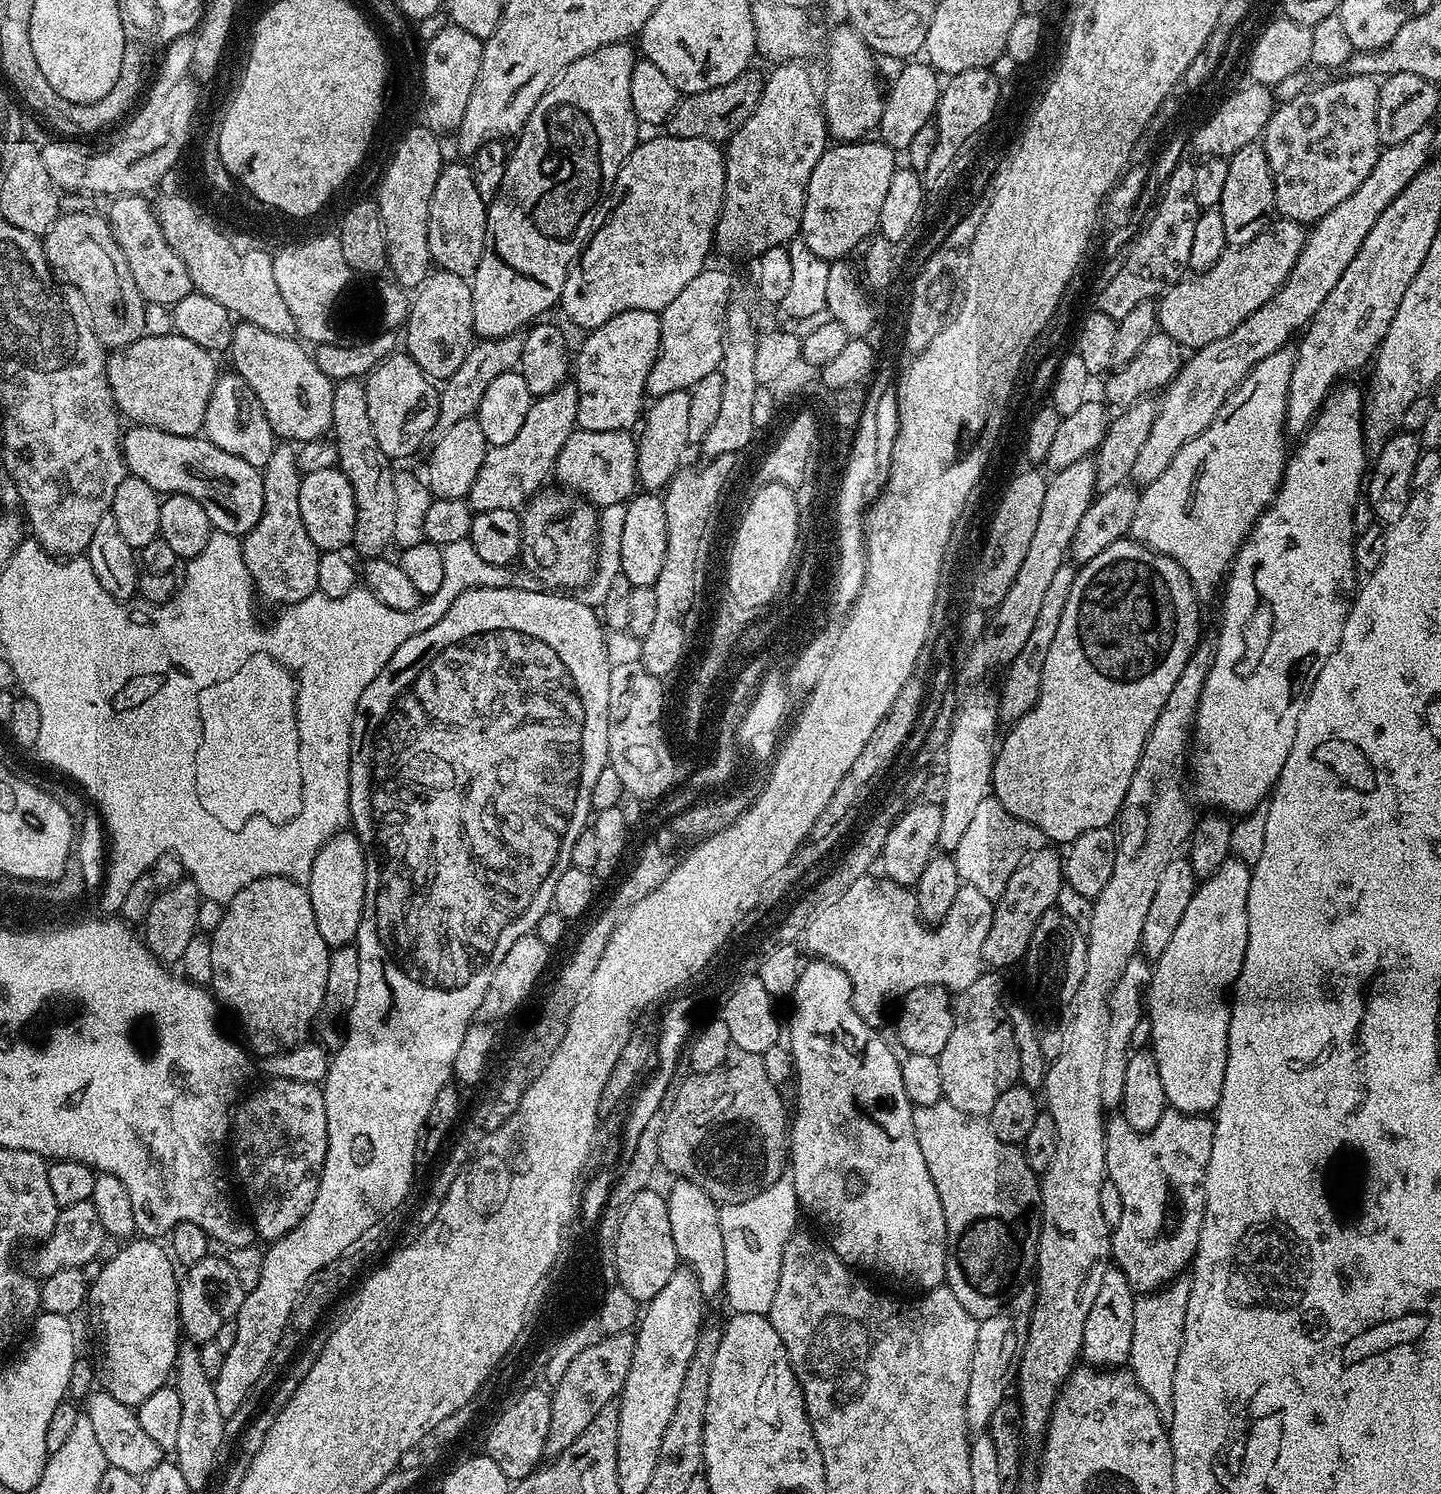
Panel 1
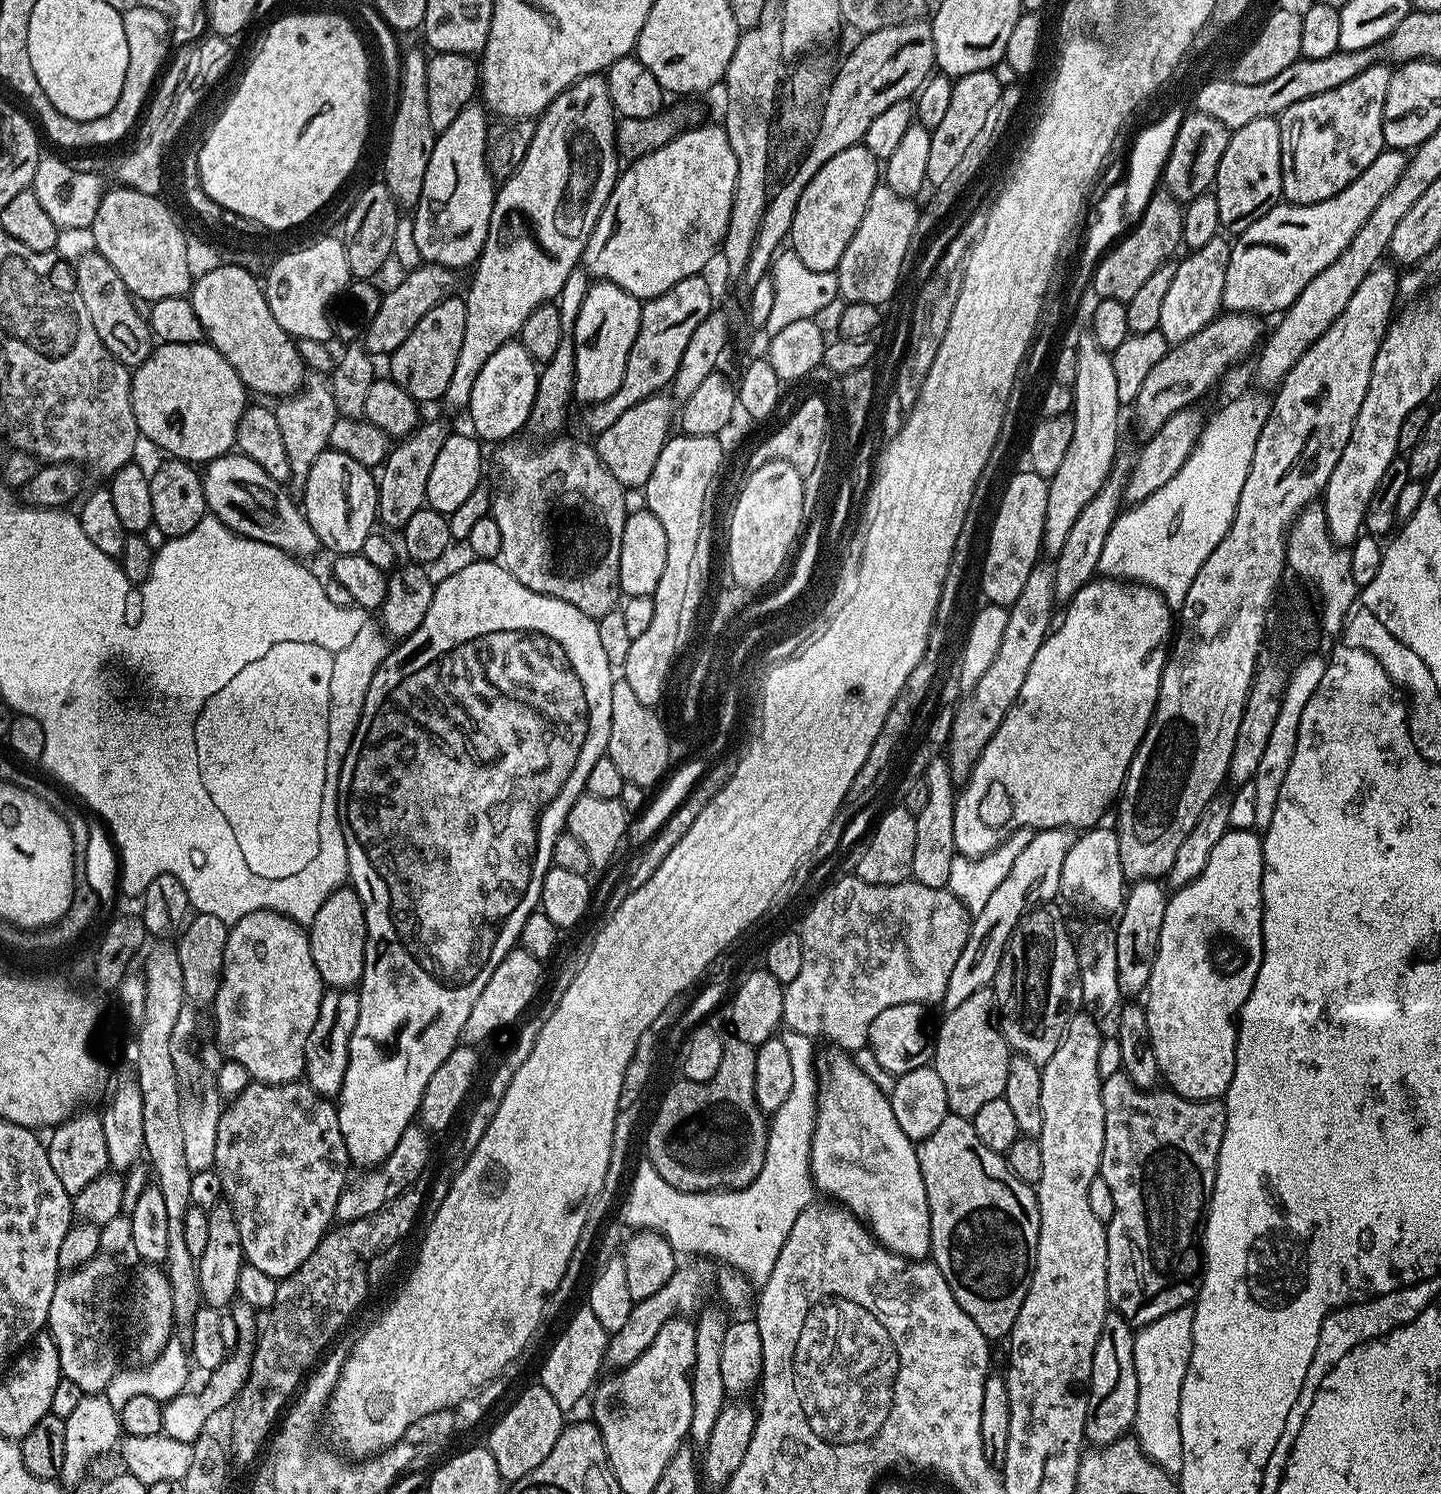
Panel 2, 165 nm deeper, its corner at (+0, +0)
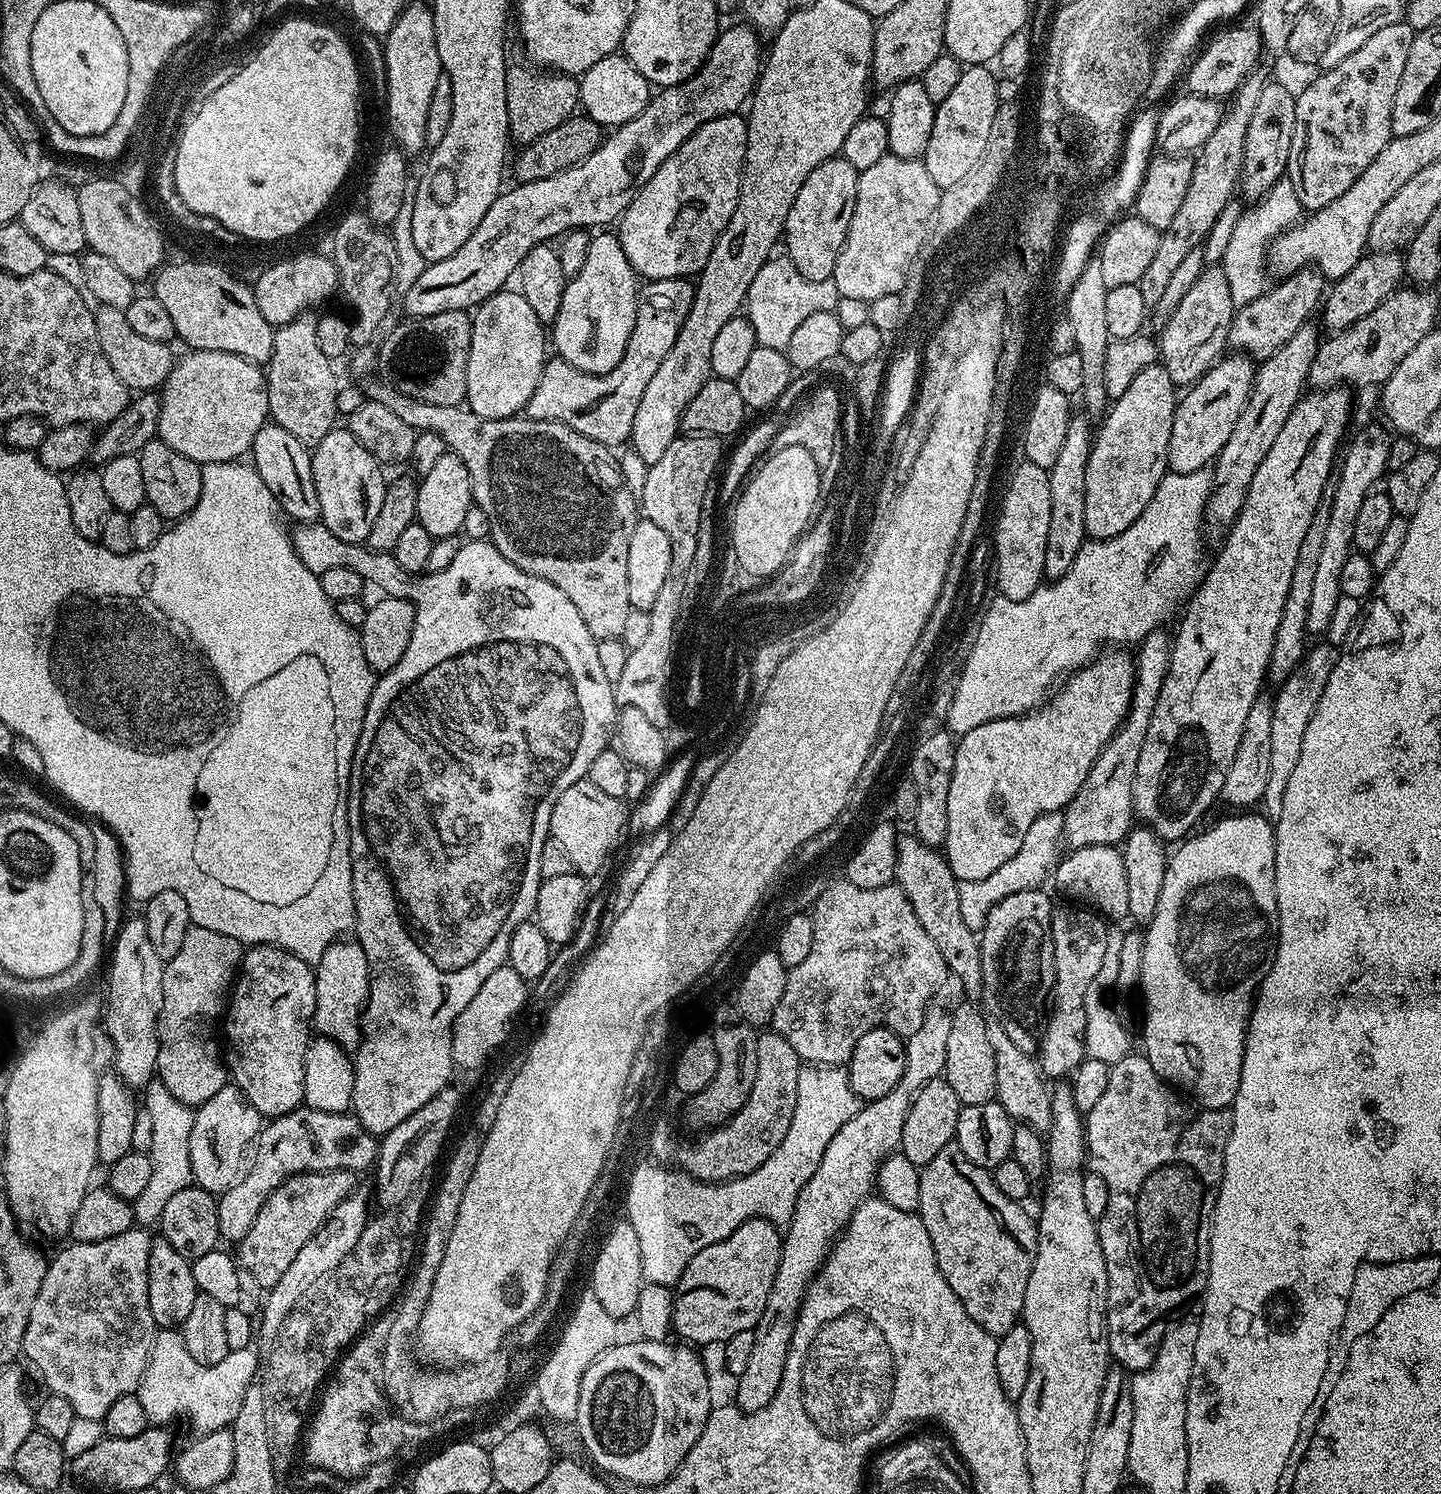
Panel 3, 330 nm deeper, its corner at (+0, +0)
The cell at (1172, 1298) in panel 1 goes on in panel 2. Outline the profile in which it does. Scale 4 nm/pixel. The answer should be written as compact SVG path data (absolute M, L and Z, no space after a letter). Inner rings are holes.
M1185 1306L1143 1325L1134 1338L1134 1374L1138 1374L1134 1439L1140 1443L1146 1458L1169 1474L1178 1474L1182 1470L1180 1403L1186 1366L1190 1366L1193 1334L1194 1307Z

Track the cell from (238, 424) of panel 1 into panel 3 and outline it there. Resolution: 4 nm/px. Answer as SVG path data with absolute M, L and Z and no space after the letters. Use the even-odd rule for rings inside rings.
M266 422L262 430L254 434L250 460L256 473L262 478L262 482L266 482L270 494L282 509L285 517L293 516L293 521L296 522L319 521L320 507L318 506L318 490L314 490L312 454L305 444L298 442L298 438L294 438L294 434L282 430L282 426Z

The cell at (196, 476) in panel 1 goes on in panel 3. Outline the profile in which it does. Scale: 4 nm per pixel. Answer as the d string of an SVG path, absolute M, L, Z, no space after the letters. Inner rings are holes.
M300 522L291 529L290 535L292 545L306 570L313 572L315 576L320 576L326 570L334 570L337 566L346 566L346 570L354 570L357 574L362 574L362 578L369 585L381 588L384 596L393 596L403 600L412 600L416 594L416 584L413 573L402 570L398 566L398 558L394 558L390 552L376 552L368 547L367 543L351 544L342 542L342 538L334 538L330 530L319 522Z

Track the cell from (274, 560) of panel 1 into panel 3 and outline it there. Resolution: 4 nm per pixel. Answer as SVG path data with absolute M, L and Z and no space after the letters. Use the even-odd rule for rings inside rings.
M303 312L274 331L274 354L266 365L268 382L268 414L271 423L294 434L298 442L315 446L337 427L336 411L340 408L340 384L332 369L334 360L322 352L318 344L317 317Z

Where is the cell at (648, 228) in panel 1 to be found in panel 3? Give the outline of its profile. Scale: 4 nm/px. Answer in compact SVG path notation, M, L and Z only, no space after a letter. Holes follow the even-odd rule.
M743 115L715 116L710 122L701 124L700 129L693 136L686 138L686 142L682 142L682 146L678 146L678 150L674 154L670 154L670 158L666 158L666 162L662 162L662 166L658 166L656 173L641 186L640 193L630 202L630 206L618 221L618 235L622 242L622 250L626 250L626 258L633 270L636 271L637 277L643 278L645 281L678 280L695 277L703 270L710 258L710 250L714 250L714 242L722 234L726 222L730 222L730 214L734 214L734 206L738 202L740 175L744 169L747 137L748 122Z

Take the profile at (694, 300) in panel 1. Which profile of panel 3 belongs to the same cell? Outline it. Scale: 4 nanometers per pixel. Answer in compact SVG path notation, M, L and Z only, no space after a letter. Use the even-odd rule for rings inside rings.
M688 278L647 281L636 294L636 321L630 342L626 342L622 362L618 362L614 370L595 376L570 366L565 360L549 359L534 394L530 394L527 419L563 422L578 430L578 434L613 450L627 445L632 438L638 402L642 402L650 378L654 378L658 366L662 366L662 358L670 354L670 346L674 346L674 338L678 338L682 322L686 322L686 314L690 314L695 293L693 281Z

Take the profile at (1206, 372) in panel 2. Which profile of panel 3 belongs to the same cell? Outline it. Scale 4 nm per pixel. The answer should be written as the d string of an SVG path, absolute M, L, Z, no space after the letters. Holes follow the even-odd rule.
M1312 266L1283 277L1277 284L1280 285L1269 287L1264 295L1254 298L1254 302L1239 305L1232 317L1231 347L1256 362L1269 360L1279 348L1286 346L1301 326L1313 319L1315 312L1317 315L1326 296L1326 277Z

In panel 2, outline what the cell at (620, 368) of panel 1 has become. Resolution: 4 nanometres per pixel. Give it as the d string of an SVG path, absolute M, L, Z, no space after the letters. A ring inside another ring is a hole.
M608 280L593 283L592 289L586 294L582 310L578 310L578 322L574 322L572 331L576 371L572 390L575 399L579 403L581 400L581 405L602 402L610 398L618 386L622 386L622 378L626 374L626 358L630 358L630 346L634 346L634 338L638 338L641 307L641 301L622 290L622 286Z

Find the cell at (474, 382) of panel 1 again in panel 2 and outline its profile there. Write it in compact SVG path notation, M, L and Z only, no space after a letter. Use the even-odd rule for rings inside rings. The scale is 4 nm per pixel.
M432 420L429 424L421 423L419 427L408 433L399 441L400 444L389 451L387 458L378 472L378 495L376 497L376 514L379 523L385 524L388 528L403 530L406 522L410 522L410 517L418 514L420 508L426 504L426 482L430 478L430 470L434 466L435 460L438 459L438 450L442 450L442 442L450 434L450 428L447 428L440 420Z

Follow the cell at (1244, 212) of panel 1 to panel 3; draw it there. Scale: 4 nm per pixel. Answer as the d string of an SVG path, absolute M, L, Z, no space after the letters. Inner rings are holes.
M1265 83L1264 89L1260 91L1258 106L1254 106L1254 118L1250 118L1250 130L1238 185L1239 191L1249 196L1249 201L1260 200L1270 190L1270 186L1274 186L1274 182L1285 179L1289 171L1288 163L1293 159L1290 154L1290 142L1294 138L1295 125L1294 92L1284 84Z

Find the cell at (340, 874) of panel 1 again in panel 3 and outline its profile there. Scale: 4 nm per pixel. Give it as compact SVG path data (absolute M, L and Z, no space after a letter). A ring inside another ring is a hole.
M352 938L335 940L326 950L326 954L322 954L314 971L316 1005L312 1024L315 1031L327 1040L338 1042L338 1046L342 1046L345 1050L359 1048L360 1026L364 1019L364 1007L368 1004L368 963L362 946Z

